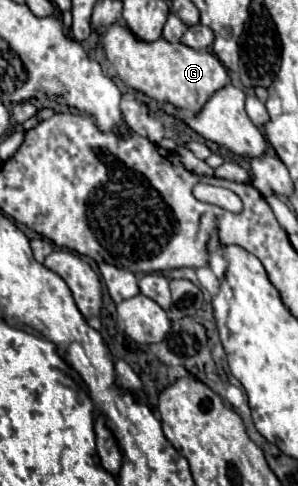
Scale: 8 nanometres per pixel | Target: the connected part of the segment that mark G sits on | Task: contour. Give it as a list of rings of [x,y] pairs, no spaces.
[[[114,25],[104,31],[104,51],[118,77],[132,89],[162,101],[172,103],[178,109],[198,113],[214,91],[230,83],[226,67],[220,59],[208,51],[196,51],[182,43],[166,43],[158,39],[154,43],[138,41],[124,25]]]

